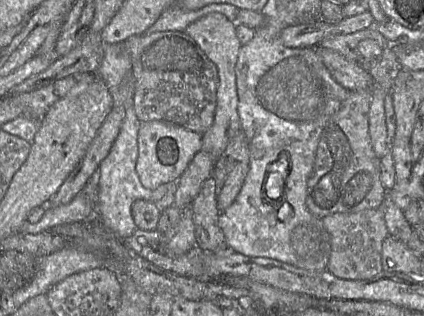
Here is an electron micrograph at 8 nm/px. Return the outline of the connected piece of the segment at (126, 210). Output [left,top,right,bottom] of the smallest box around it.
[96,107,152,239]

